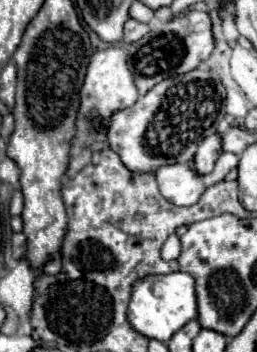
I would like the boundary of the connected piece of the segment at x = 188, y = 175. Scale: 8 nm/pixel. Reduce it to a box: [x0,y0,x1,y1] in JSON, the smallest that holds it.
[156,152,237,206]

